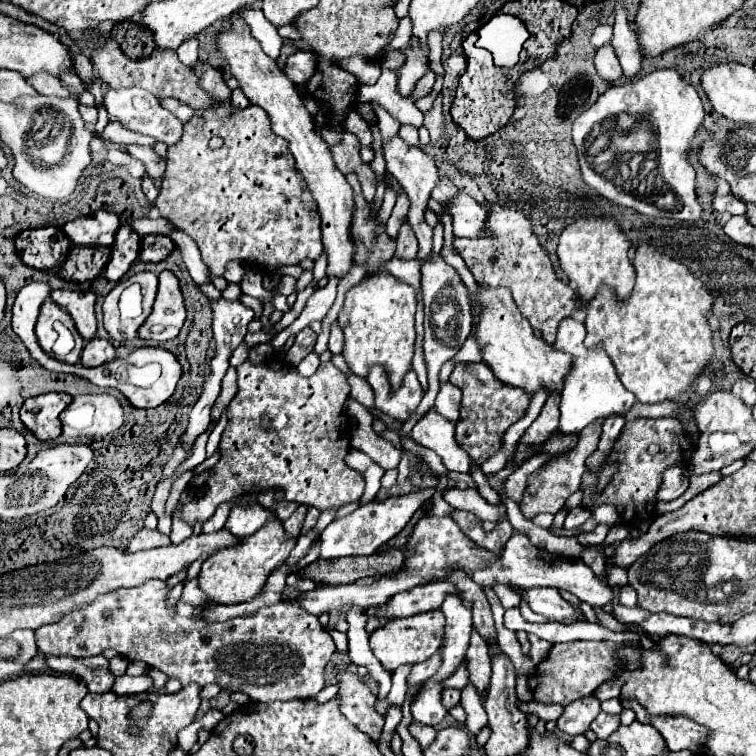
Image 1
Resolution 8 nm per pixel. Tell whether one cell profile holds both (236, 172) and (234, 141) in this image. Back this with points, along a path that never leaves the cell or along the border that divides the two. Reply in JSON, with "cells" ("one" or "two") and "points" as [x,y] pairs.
{"cells":"one","points":[[236,167],[237,152]]}

